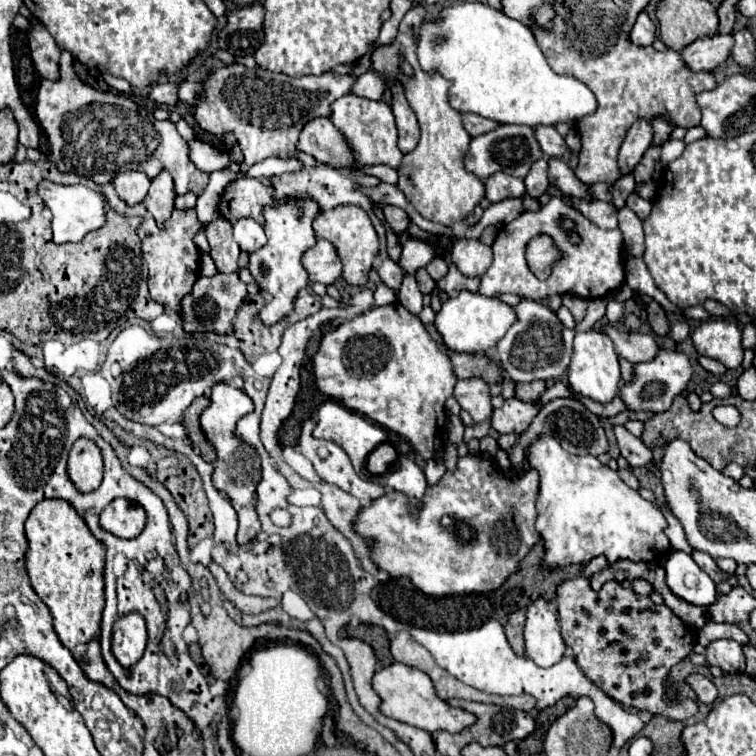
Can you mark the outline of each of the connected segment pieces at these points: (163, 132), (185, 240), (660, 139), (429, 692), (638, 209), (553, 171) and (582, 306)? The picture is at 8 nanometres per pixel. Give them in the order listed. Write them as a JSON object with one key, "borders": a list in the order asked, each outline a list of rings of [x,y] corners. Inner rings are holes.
{"borders":[[[[152,117],[152,129],[156,129],[156,139],[160,145],[156,145],[156,153],[140,165],[140,171],[154,179],[162,169],[168,169],[178,195],[186,191],[200,195],[208,183],[208,175],[188,159],[188,145],[176,131],[176,125],[170,121],[156,121]]],[[[174,209],[172,217],[164,223],[164,229],[156,227],[152,217],[144,217],[136,233],[142,241],[142,259],[148,267],[148,289],[152,301],[166,309],[180,311],[180,301],[192,291],[192,285],[200,273],[200,251],[194,243],[194,235],[204,231],[204,223],[196,217],[196,209]]],[[[654,117],[654,119],[650,121],[650,125],[652,125],[652,131],[654,131],[654,141],[652,141],[652,145],[662,147],[662,145],[670,139],[670,133],[674,131],[672,121],[668,121],[668,117]]],[[[392,663],[392,665],[376,671],[376,675],[372,679],[372,685],[382,699],[380,709],[386,717],[398,719],[402,723],[424,729],[428,733],[442,731],[442,729],[450,731],[450,733],[460,733],[464,727],[470,727],[470,725],[476,723],[476,717],[472,713],[468,713],[464,709],[450,707],[444,699],[440,699],[436,695],[436,689],[430,681],[430,677],[424,671],[408,667],[404,663]]],[[[632,193],[630,197],[628,197],[628,201],[626,201],[626,205],[644,221],[644,219],[648,219],[648,213],[652,211],[652,203],[650,201],[646,201],[646,199],[642,199],[640,195],[636,195],[636,193]]],[[[548,159],[548,179],[552,183],[556,183],[558,189],[562,189],[564,193],[568,195],[574,195],[574,197],[586,197],[590,199],[590,191],[588,191],[588,185],[580,183],[574,175],[574,171],[562,161],[562,159]]],[[[564,295],[564,297],[562,297],[562,303],[570,309],[570,313],[572,313],[574,319],[576,319],[576,323],[580,323],[580,321],[584,319],[586,307],[588,307],[588,301],[586,301],[586,299],[582,299],[582,297],[578,297],[578,295]]]]}

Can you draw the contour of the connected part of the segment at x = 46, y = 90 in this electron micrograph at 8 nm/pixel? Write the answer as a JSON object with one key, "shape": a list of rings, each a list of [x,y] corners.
{"shape":[[[62,51],[60,79],[58,81],[42,79],[40,89],[38,89],[38,99],[36,99],[36,117],[38,117],[40,125],[44,127],[44,131],[48,133],[52,159],[54,159],[54,163],[60,163],[58,169],[76,169],[76,161],[64,161],[64,133],[60,133],[60,129],[64,129],[64,121],[68,121],[68,117],[72,117],[72,113],[80,113],[80,109],[88,109],[88,105],[124,105],[124,101],[120,101],[120,95],[100,93],[100,91],[84,85],[72,69],[72,55],[68,51]]]}

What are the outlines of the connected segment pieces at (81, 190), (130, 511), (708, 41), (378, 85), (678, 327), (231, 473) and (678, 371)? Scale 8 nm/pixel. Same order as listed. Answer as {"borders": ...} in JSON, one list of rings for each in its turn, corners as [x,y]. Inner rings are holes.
{"borders":[[[[42,181],[38,185],[38,193],[44,199],[46,207],[52,211],[52,231],[56,243],[80,241],[86,233],[100,229],[106,223],[106,199],[102,193],[96,193],[84,185],[56,185],[52,181]]],[[[120,497],[100,513],[100,525],[116,537],[134,539],[146,525],[146,513],[140,509],[140,505]]],[[[714,33],[708,37],[700,37],[688,47],[684,47],[682,57],[692,71],[714,71],[720,63],[728,59],[732,45],[732,33]]],[[[374,70],[366,71],[358,77],[356,85],[352,87],[352,93],[370,100],[380,101],[386,91],[386,81],[380,77],[380,73]]],[[[680,319],[680,321],[674,321],[672,325],[670,325],[670,337],[678,343],[678,341],[684,341],[686,337],[688,337],[688,323],[684,321],[684,319]]],[[[218,383],[212,389],[210,399],[212,399],[212,403],[202,413],[200,425],[206,433],[206,437],[214,443],[216,453],[218,453],[218,457],[214,461],[212,481],[218,491],[224,491],[230,497],[234,509],[238,513],[238,519],[240,519],[238,543],[246,545],[260,533],[260,521],[256,515],[256,485],[262,477],[262,467],[260,467],[260,455],[256,453],[256,449],[252,449],[252,445],[248,445],[246,441],[240,441],[240,437],[236,437],[236,421],[240,421],[240,417],[248,415],[254,409],[254,403],[244,391],[240,391],[232,385],[226,385],[226,383]],[[242,449],[244,449],[244,459],[242,459]]],[[[660,349],[660,353],[652,361],[634,365],[634,371],[636,371],[636,381],[622,385],[620,389],[620,397],[624,399],[630,411],[652,411],[652,413],[668,411],[672,399],[686,389],[692,377],[690,359],[682,351],[672,351],[672,349]]]]}

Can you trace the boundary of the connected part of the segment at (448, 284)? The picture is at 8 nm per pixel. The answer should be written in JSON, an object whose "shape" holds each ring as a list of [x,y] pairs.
{"shape":[[[450,265],[450,271],[444,279],[438,281],[438,289],[440,291],[446,291],[450,297],[456,297],[456,293],[468,289],[468,291],[478,291],[478,285],[480,281],[478,279],[472,279],[472,277],[464,277],[456,265]]]}

